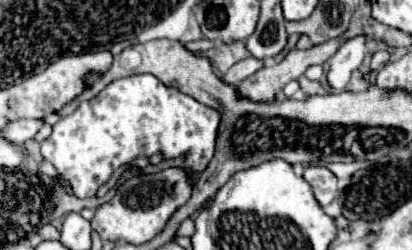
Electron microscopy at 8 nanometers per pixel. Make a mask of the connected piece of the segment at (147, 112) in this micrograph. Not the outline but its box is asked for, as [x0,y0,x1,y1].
[42,75,222,199]

